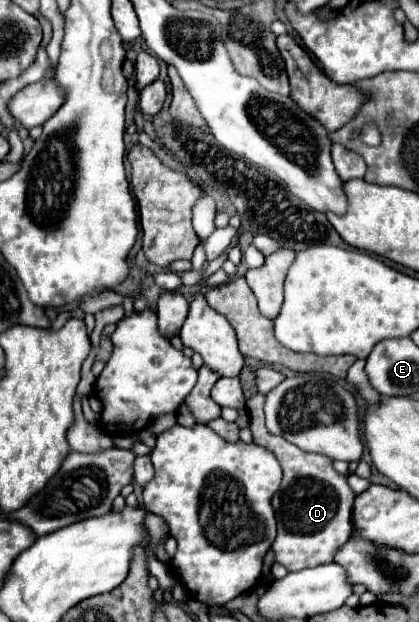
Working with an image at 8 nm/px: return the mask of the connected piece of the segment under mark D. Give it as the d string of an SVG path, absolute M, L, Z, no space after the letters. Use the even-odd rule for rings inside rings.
M256 394L246 402L246 410L250 414L250 432L252 440L258 446L268 448L280 462L284 470L284 478L280 490L272 498L272 506L276 510L278 520L278 536L274 542L276 562L284 564L290 572L298 572L302 568L318 566L324 562L332 562L334 550L346 542L352 532L352 504L354 494L346 482L346 476L340 476L332 468L332 460L322 454L308 454L298 446L286 442L282 436L274 436L264 426L262 414L264 396Z

